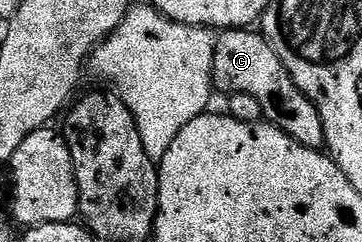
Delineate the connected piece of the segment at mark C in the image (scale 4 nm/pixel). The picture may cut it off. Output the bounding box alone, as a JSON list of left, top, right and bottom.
[213,30,327,149]

